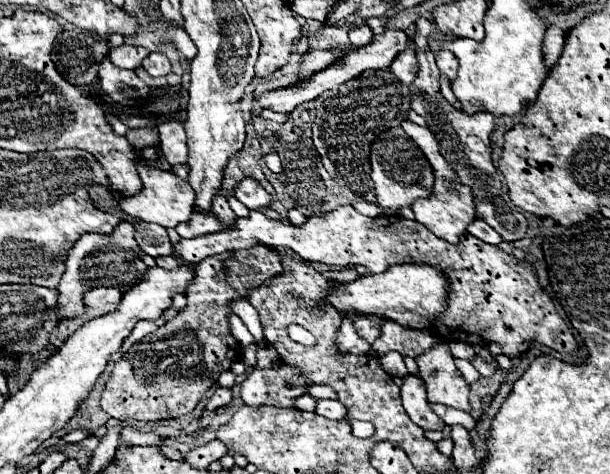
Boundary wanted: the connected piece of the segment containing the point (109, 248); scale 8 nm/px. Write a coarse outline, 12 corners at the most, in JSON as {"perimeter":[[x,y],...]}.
{"perimeter":[[132,223],[74,243],[58,285],[60,319],[108,285],[128,291],[148,267]]}

